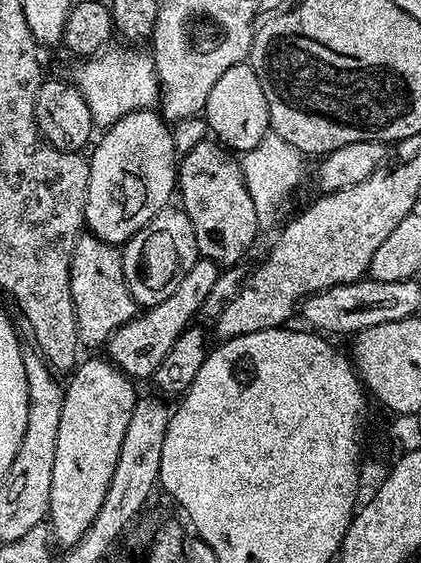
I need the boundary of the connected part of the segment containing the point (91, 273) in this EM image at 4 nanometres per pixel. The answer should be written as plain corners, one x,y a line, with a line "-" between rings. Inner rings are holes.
89,232
83,233
72,252
70,287
72,304
76,308
78,341
83,347
105,347
110,341
110,335
131,322
139,313
140,307
134,301
132,292
128,292
128,284
124,280
121,249

